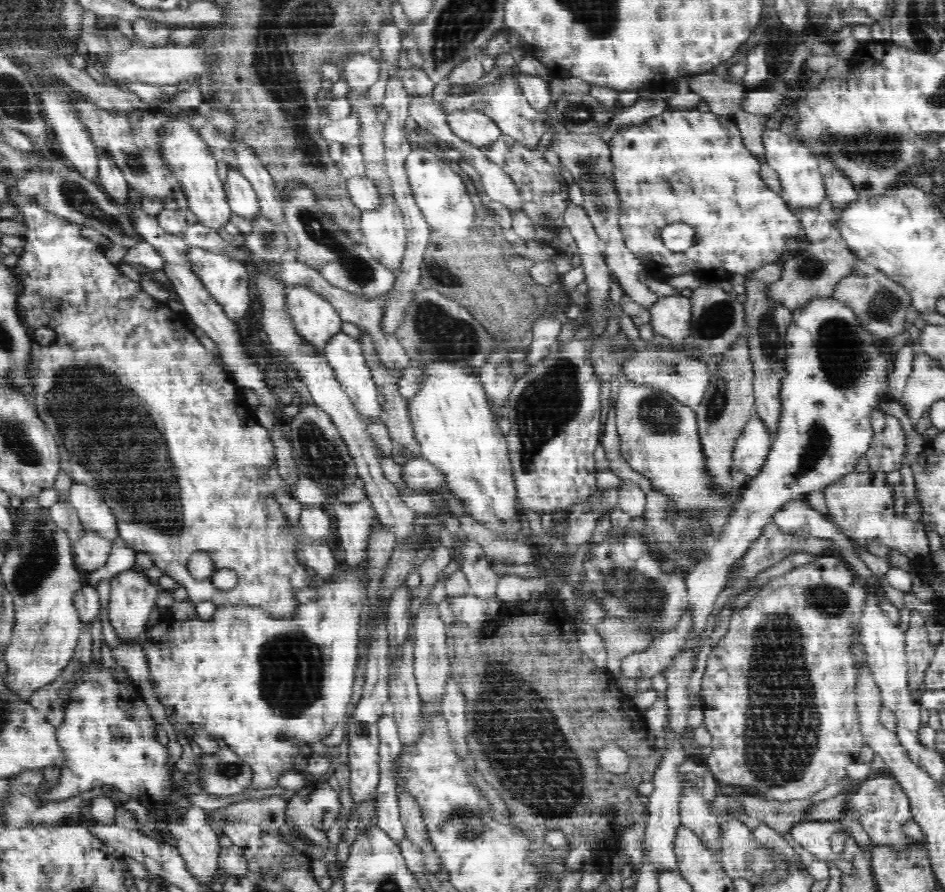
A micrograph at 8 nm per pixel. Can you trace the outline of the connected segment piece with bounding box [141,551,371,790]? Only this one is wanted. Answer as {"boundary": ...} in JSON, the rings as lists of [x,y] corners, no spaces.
{"boundary":[[[368,551],[364,552],[363,559],[357,567],[350,567],[343,572],[338,580],[328,583],[318,583],[316,586],[316,598],[308,604],[300,604],[296,610],[294,617],[271,617],[264,609],[253,606],[238,605],[218,605],[212,620],[198,620],[198,616],[194,620],[175,620],[171,617],[163,618],[156,626],[152,626],[145,630],[142,635],[142,647],[146,651],[148,657],[148,665],[150,665],[150,677],[152,677],[152,687],[156,691],[156,697],[160,699],[160,703],[166,710],[166,717],[173,725],[176,732],[182,731],[189,735],[196,730],[203,730],[207,736],[222,738],[225,740],[227,747],[231,748],[244,762],[252,768],[254,776],[252,776],[251,789],[256,788],[272,788],[278,786],[278,778],[284,774],[284,771],[292,768],[292,756],[298,754],[298,744],[306,744],[306,742],[315,742],[328,735],[328,732],[345,720],[348,704],[352,698],[352,684],[354,684],[354,672],[357,668],[357,650],[358,650],[358,629],[360,622],[360,614],[364,606],[368,604],[368,586],[370,557]]]}

